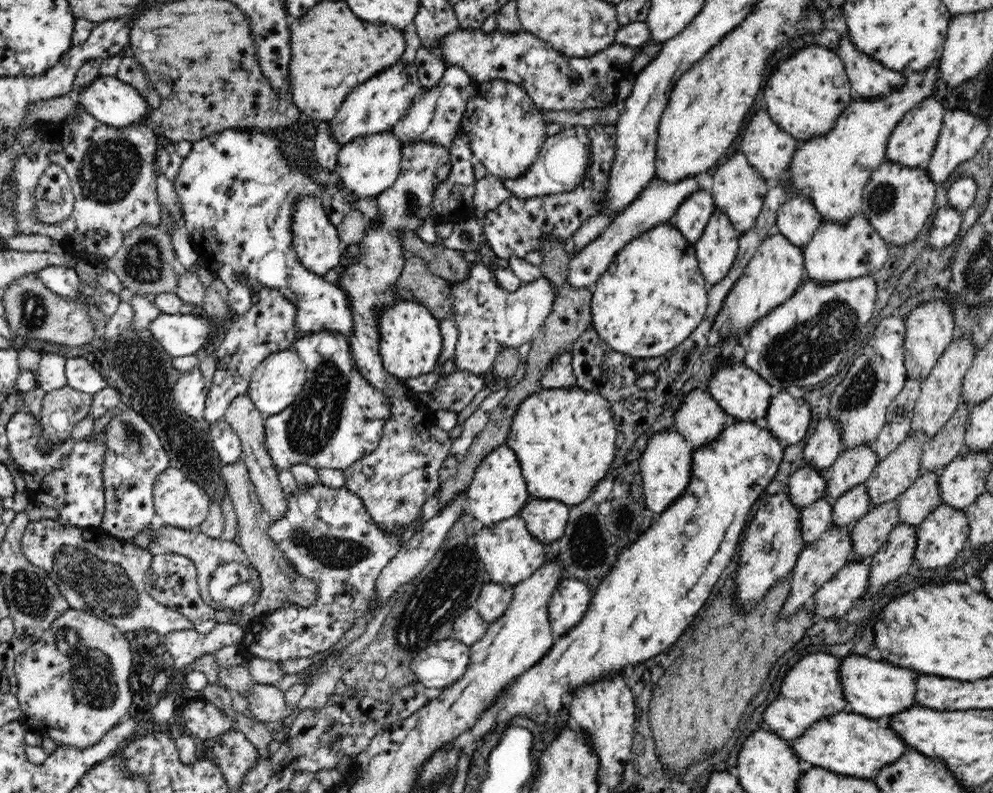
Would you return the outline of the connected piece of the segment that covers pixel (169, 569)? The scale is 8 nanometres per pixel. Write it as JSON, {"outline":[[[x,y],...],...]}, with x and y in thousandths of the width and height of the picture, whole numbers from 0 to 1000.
{"outline":[[[166,695],[155,697],[152,715],[146,729],[146,740],[149,749],[161,762],[182,772],[189,782],[193,783],[193,792],[197,793],[197,797],[208,801],[215,793],[216,787],[220,787],[219,782],[217,782],[219,768],[215,768],[211,763],[205,760],[203,753],[201,753],[199,735],[197,734],[197,711],[191,704]]]}

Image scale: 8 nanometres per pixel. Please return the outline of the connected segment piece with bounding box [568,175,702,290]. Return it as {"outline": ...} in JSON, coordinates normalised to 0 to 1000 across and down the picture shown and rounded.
{"outline":[[[701,223],[687,224],[681,230],[673,230],[668,224],[657,224],[651,237],[642,245],[640,252],[636,252],[632,260],[621,270],[607,294],[593,305],[575,329],[573,329],[572,351],[573,357],[578,363],[584,366],[593,366],[605,346],[614,335],[619,323],[625,317],[636,301],[642,300],[648,293],[659,288],[660,285],[677,279],[682,262],[696,245],[707,238],[701,228]]]}

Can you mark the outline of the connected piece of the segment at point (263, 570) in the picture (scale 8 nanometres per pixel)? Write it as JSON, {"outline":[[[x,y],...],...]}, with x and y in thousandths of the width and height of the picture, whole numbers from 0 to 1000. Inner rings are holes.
{"outline":[[[242,575],[234,585],[225,585],[223,598],[238,646],[238,683],[246,692],[254,714],[258,716],[263,729],[263,748],[252,764],[255,772],[258,776],[267,776],[273,770],[285,768],[290,763],[314,764],[320,749],[318,735],[299,721],[297,714],[289,706],[287,699],[279,691],[269,672],[274,656],[268,651],[265,638],[261,634],[262,628],[258,623],[245,576]]]}

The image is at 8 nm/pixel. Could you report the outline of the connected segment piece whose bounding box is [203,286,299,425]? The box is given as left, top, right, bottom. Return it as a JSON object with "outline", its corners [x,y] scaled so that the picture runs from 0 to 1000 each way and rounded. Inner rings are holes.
{"outline":[[[254,361],[250,364],[254,364],[257,375],[254,388],[248,396],[236,400],[232,414],[227,417],[226,430],[217,443],[218,469],[204,521],[204,530],[211,536],[225,528],[230,515],[241,498],[249,497],[254,472],[262,458],[272,446],[290,441],[294,431],[301,425],[296,417],[298,387],[292,385],[290,377],[280,364],[267,361]]]}

